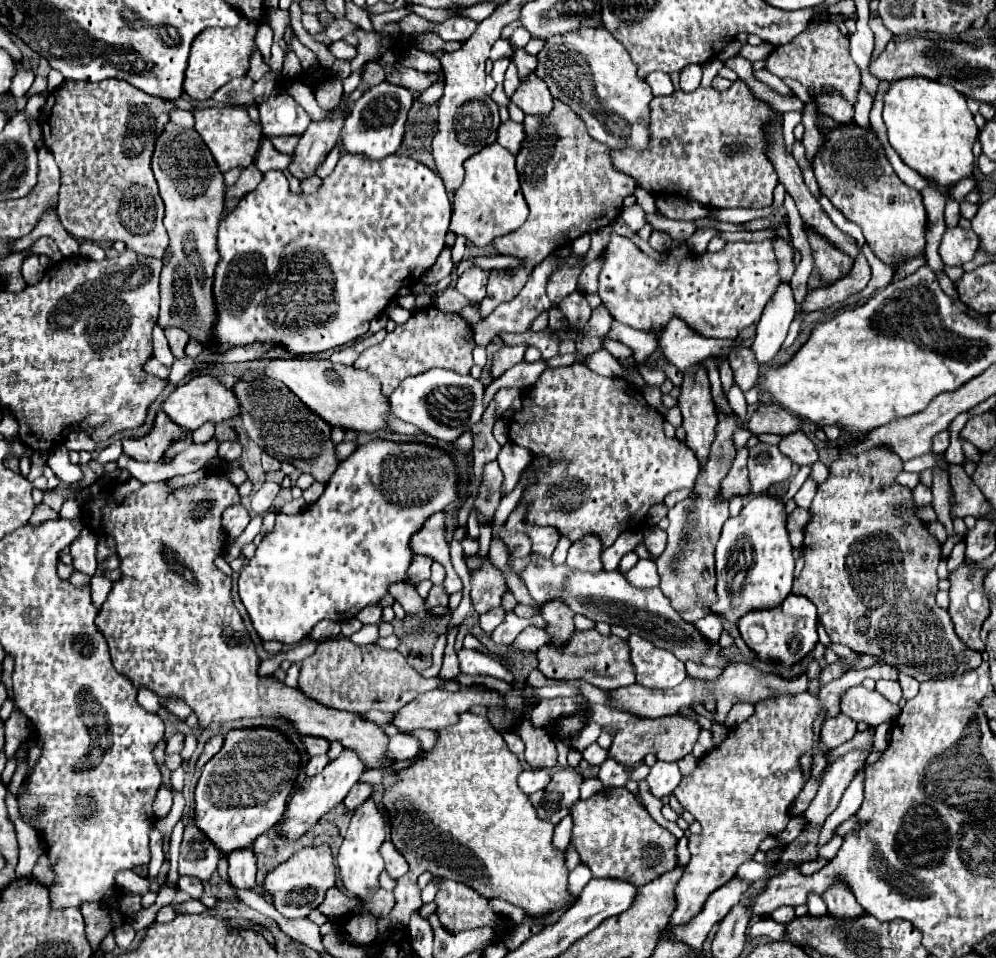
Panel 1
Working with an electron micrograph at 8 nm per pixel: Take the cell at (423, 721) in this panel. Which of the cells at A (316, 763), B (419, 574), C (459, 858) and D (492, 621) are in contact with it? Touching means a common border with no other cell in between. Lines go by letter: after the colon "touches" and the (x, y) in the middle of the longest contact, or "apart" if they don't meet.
A: apart
B: apart
C: touches (454, 723)
D: apart

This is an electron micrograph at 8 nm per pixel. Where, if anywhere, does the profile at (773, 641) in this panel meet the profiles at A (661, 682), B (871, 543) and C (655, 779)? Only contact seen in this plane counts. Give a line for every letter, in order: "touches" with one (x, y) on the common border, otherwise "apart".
A: apart
B: touches (809, 599)
C: apart

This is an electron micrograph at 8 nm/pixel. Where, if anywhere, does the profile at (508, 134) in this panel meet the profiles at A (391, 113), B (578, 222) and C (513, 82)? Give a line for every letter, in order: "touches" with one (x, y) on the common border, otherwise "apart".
A: apart
B: touches (523, 140)
C: apart

